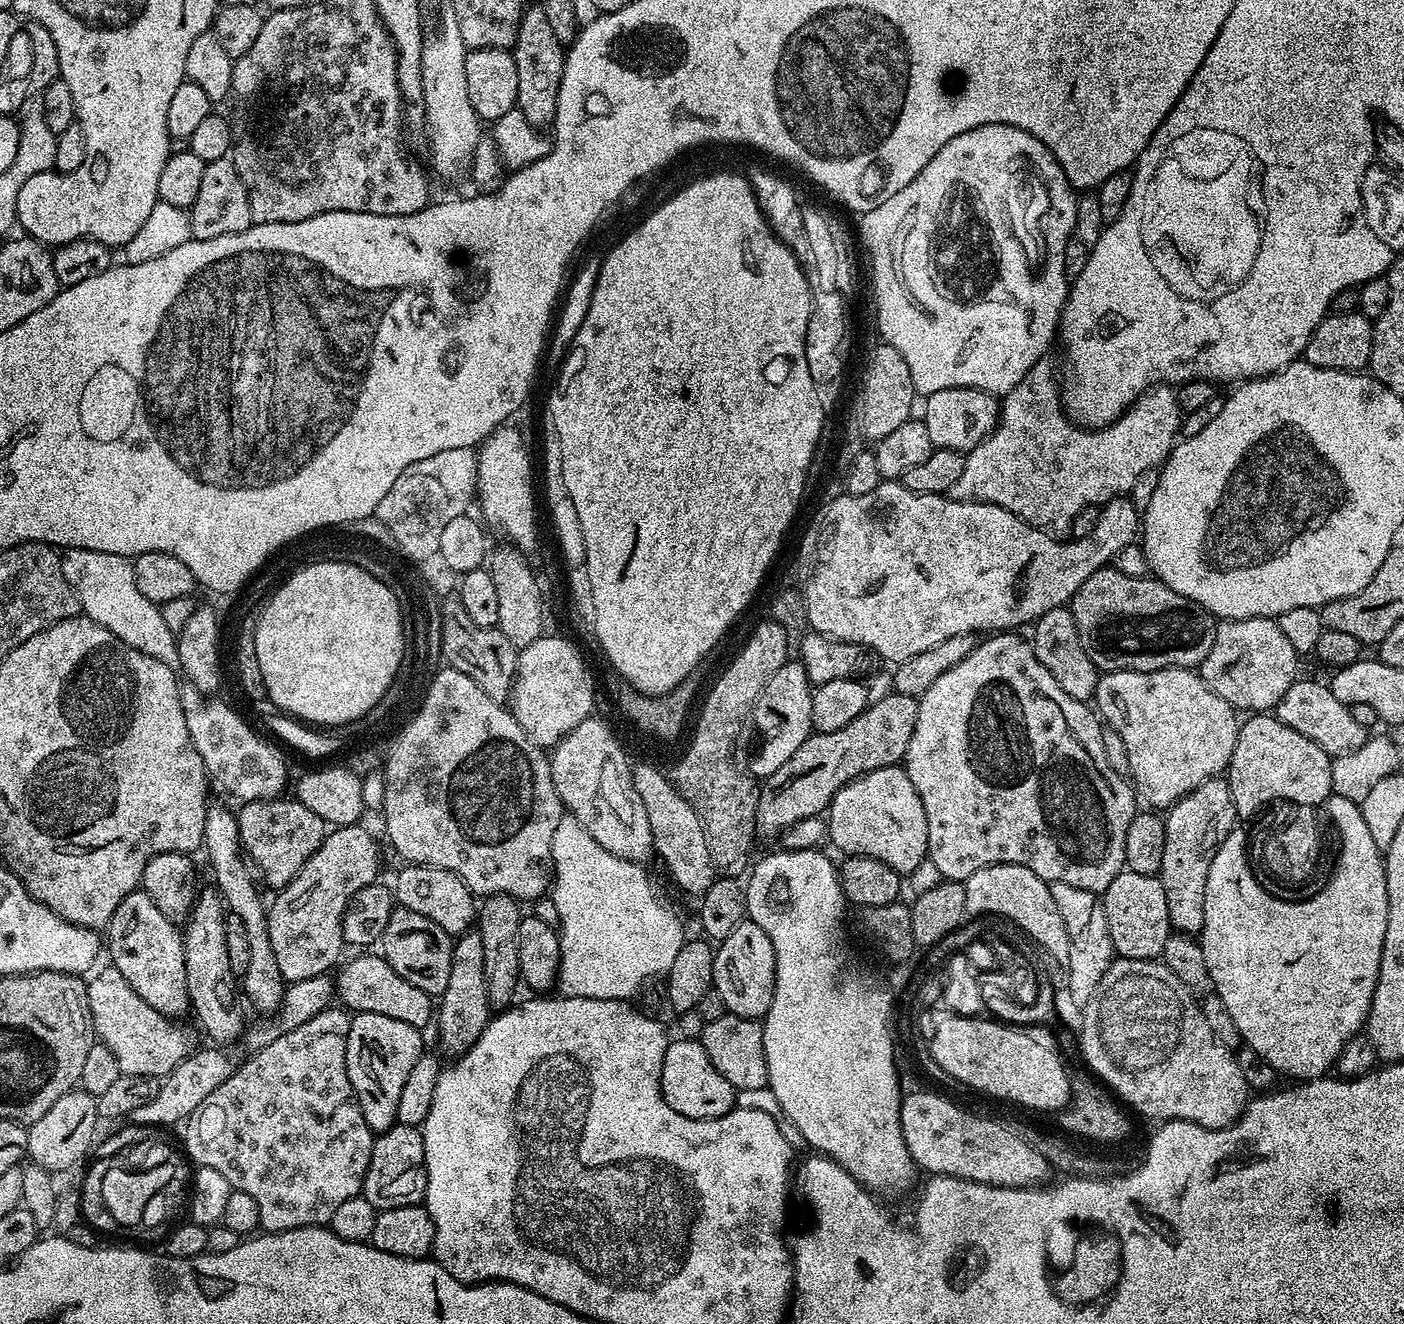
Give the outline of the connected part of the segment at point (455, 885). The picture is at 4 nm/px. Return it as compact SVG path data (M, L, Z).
M405 863L403 867L394 883L394 900L399 907L430 918L430 922L442 926L442 930L446 930L446 934L453 938L464 935L477 923L477 897L466 886L466 882L458 878L458 874L429 864Z

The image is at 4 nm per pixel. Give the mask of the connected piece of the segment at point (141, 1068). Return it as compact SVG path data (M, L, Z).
M102 968L91 977L93 980L87 981L88 1009L92 1015L95 1039L108 1047L114 1058L118 1058L123 1075L169 1076L190 1055L187 1034L176 1025L179 1023L175 1019L162 1015L144 1001L116 968Z

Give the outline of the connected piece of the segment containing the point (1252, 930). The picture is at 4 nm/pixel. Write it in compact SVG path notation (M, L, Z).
M1352 822L1352 840L1338 840L1340 857L1335 857L1334 867L1331 869L1328 881L1321 888L1317 896L1309 900L1276 900L1256 881L1252 873L1252 866L1248 862L1248 846L1250 843L1243 827L1233 828L1232 833L1218 846L1214 854L1214 862L1210 862L1210 874L1206 878L1206 922L1198 934L1202 955L1206 958L1208 979L1214 994L1222 998L1222 1006L1234 1018L1234 1026L1238 1026L1241 1041L1261 1056L1281 1077L1293 1076L1293 1081L1307 1082L1319 1080L1329 1075L1329 1070L1335 1065L1336 1059L1342 1054L1346 1042L1361 1035L1362 1029L1368 1023L1368 1011L1374 998L1374 990L1380 973L1382 950L1386 938L1386 918L1388 917L1388 895L1386 894L1386 874L1384 873L1384 857L1382 849L1374 842L1368 848L1370 832L1360 832L1360 824Z

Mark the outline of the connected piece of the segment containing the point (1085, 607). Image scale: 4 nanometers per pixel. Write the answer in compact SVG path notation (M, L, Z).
M1114 566L1099 568L1074 593L1070 601L1074 614L1074 626L1078 626L1078 638L1090 654L1090 662L1105 672L1153 672L1163 668L1199 669L1200 664L1210 654L1210 646L1214 646L1214 634L1218 623L1217 617L1207 612L1202 606L1190 602L1190 598L1182 598L1170 586L1161 580L1142 577L1130 577L1122 574Z

